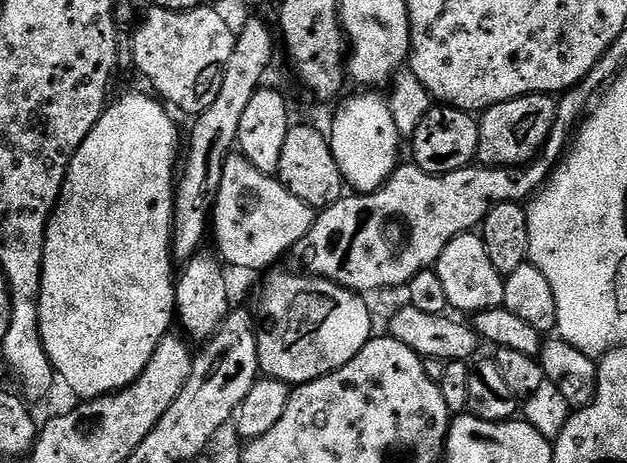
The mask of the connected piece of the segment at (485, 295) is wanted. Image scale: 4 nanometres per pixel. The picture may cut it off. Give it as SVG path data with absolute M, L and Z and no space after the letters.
M479 232L463 233L450 239L434 268L438 279L442 279L442 288L446 291L446 299L453 310L461 309L467 315L475 315L503 306L504 278L498 271L494 271L494 263L490 263L490 255L486 255L486 243Z

